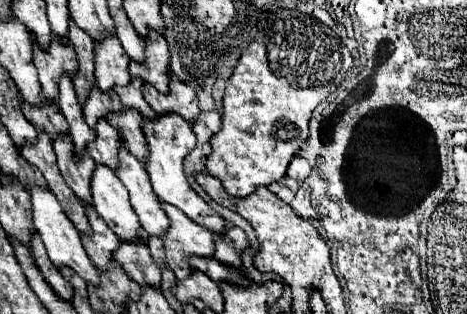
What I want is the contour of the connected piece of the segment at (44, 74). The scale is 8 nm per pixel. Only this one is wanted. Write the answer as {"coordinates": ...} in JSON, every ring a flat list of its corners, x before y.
{"coordinates":[[53,37,51,45,47,49,33,45,33,63,39,71,39,83,43,87,43,95,49,97,49,101,55,101,55,93,59,91,59,73,75,73,77,71,77,59,71,45,63,43,61,39]]}

